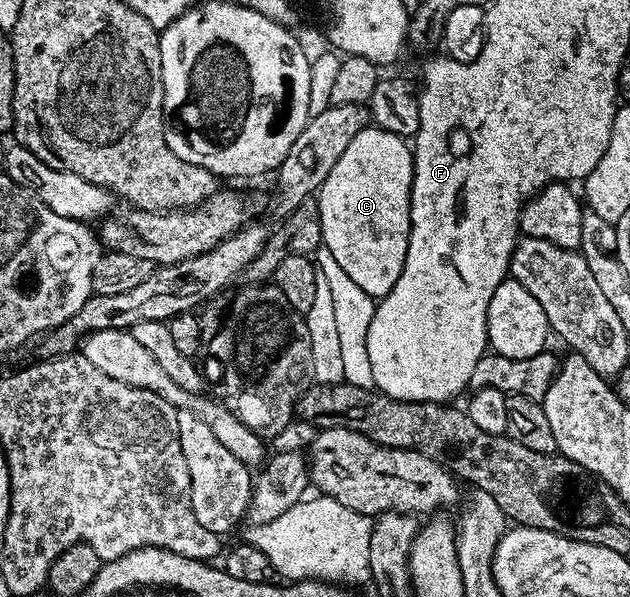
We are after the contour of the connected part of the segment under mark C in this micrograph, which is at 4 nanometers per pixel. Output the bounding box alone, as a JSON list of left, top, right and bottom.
[315,126,413,298]

